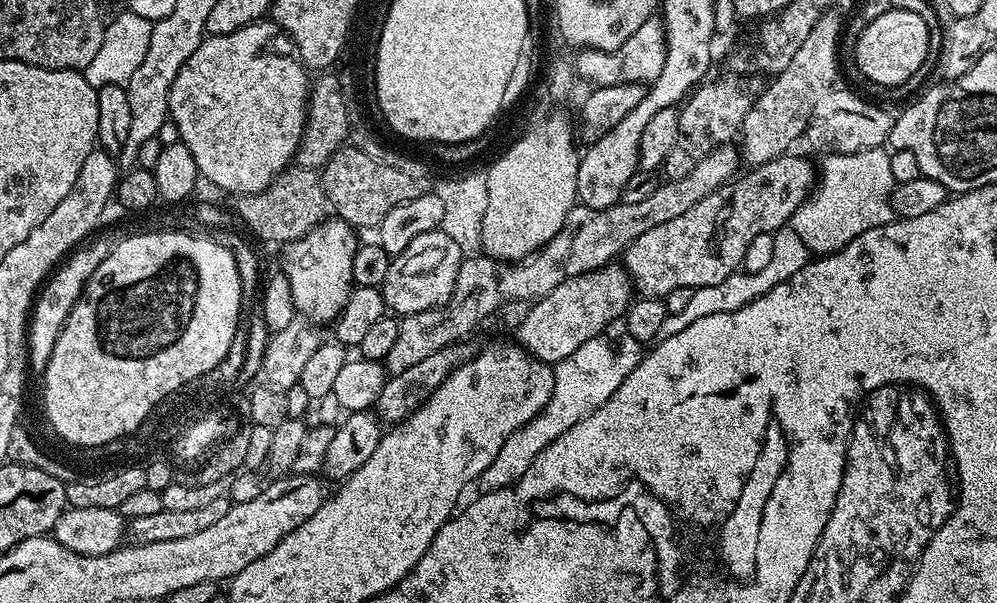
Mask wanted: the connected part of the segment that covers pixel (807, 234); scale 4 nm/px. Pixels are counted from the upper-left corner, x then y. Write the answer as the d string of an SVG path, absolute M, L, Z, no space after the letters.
M884 148L828 154L814 191L802 206L798 206L790 227L802 238L802 242L806 242L809 251L820 256L828 255L854 242L858 234L866 234L866 230L874 230L874 226L888 224L894 219L893 187L890 155Z

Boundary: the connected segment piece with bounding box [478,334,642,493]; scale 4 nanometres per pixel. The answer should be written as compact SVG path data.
M600 335L574 350L574 354L567 355L553 367L555 374L554 390L551 400L530 422L515 431L503 443L502 449L480 475L478 486L480 490L492 492L495 489L508 487L526 470L532 467L534 458L547 445L556 442L563 433L584 419L594 409L600 408L608 400L610 394L621 385L621 382L631 374L642 360L642 346L630 335L622 338L606 338Z

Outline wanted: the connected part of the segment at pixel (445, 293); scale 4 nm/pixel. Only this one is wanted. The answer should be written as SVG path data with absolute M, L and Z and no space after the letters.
M443 230L418 234L402 254L390 261L388 272L380 287L385 307L397 317L418 314L444 303L452 295L462 259L462 244Z

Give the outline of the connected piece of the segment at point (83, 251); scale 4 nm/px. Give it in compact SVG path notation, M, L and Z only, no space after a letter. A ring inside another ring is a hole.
M93 239L78 249L75 249L67 260L57 267L45 284L37 293L37 298L33 303L30 316L28 337L26 343L29 353L29 367L36 373L43 373L48 366L49 359L53 354L53 347L56 345L61 330L64 328L65 321L68 320L73 306L80 299L84 292L84 287L92 276L94 270L108 257L111 252L111 243L104 240Z

